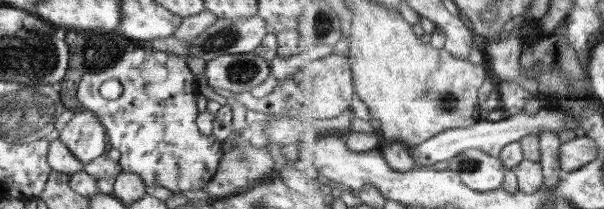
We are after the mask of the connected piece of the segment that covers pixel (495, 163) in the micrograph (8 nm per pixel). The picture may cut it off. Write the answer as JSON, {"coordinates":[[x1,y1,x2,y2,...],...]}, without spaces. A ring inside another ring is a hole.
{"coordinates":[[470,148,451,160,449,168,460,173,470,188,481,192,499,190,507,182,509,168,501,156]]}

